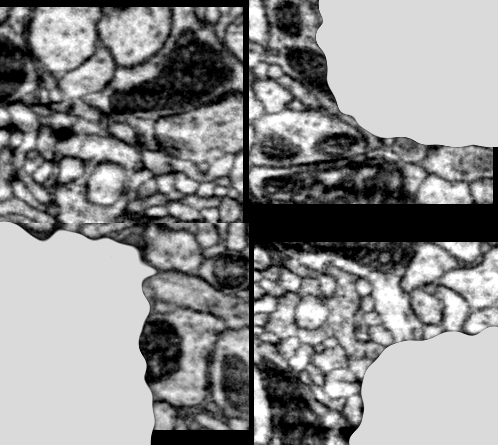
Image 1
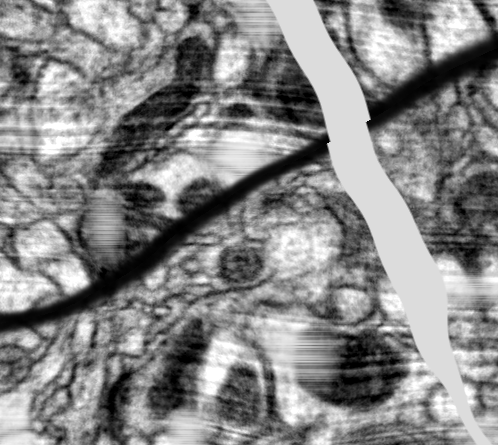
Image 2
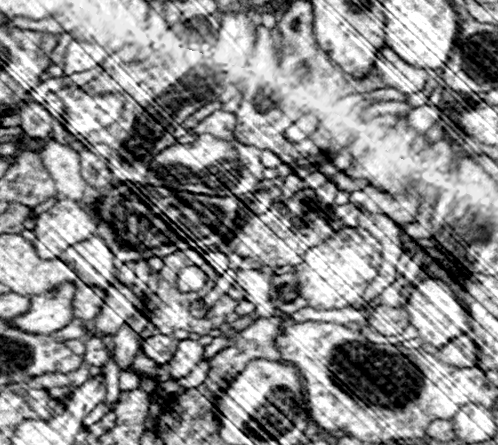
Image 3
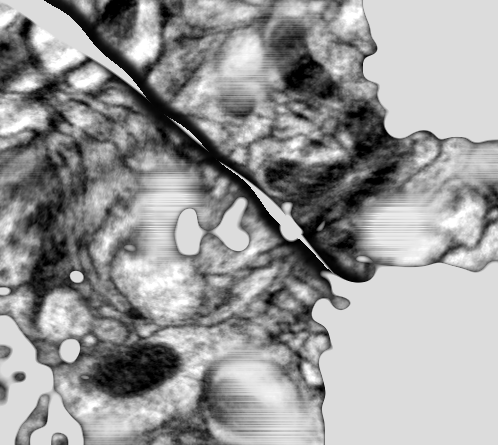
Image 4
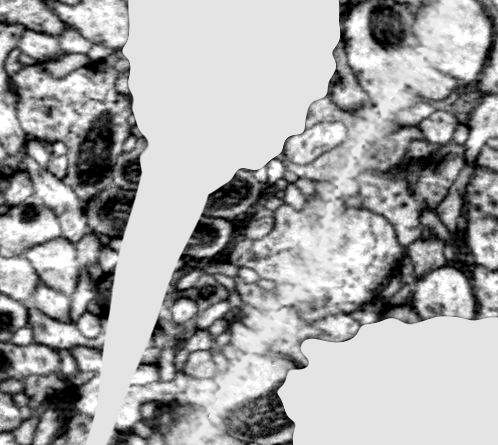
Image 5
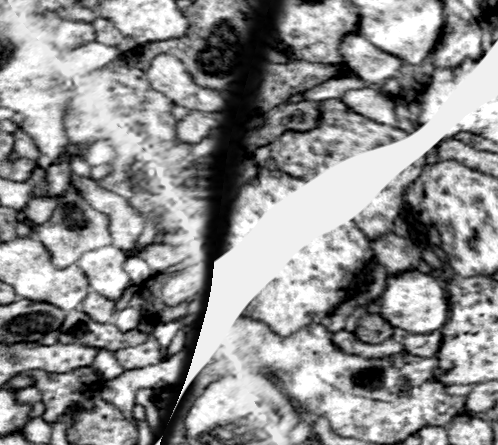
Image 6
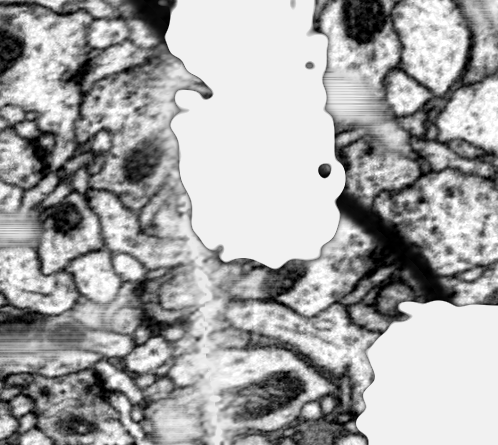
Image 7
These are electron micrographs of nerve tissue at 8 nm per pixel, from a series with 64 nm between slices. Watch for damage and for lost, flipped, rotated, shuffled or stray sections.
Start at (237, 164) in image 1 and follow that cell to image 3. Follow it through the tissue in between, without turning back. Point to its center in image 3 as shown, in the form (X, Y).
(252, 156)

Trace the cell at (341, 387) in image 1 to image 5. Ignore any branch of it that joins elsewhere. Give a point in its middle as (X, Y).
(200, 364)

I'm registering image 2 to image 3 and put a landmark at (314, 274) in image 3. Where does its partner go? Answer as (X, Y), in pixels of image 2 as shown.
(275, 249)

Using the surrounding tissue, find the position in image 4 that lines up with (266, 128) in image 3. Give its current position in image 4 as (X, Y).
(238, 129)

